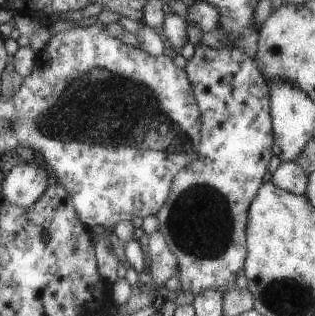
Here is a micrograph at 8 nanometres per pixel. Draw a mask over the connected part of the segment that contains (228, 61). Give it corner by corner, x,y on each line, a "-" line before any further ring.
199,45
185,69
200,112
202,127
198,155
177,173
168,199
155,218
169,250
177,259
177,276
181,282
179,292
194,297
206,290
225,294
236,287
237,277
244,274
248,259
246,228
249,207
263,184
267,166
274,155
270,90
254,59
236,46
215,50

